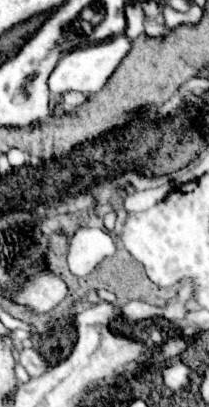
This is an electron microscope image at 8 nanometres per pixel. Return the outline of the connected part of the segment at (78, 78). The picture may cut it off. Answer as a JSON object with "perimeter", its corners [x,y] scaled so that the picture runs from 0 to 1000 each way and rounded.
{"perimeter":[[[569,84],[541,93],[512,93],[493,103],[435,108],[435,113],[397,113],[368,123],[340,123],[321,133],[301,133],[263,162],[263,172],[234,187],[234,221],[263,231],[321,226],[321,221],[378,221],[397,231],[455,231],[474,226],[502,201],[522,197],[522,187],[541,182],[541,172],[579,157],[579,147],[608,138],[627,118],[627,98],[608,84]]]}

